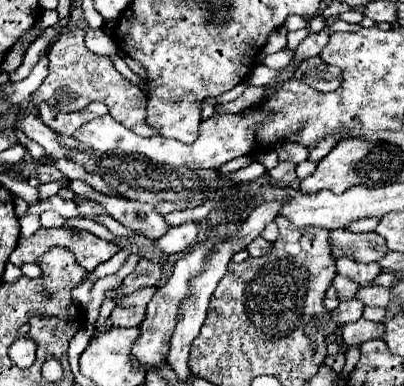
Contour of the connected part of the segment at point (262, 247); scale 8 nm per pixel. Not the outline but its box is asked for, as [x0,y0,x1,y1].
[246,237,270,257]

